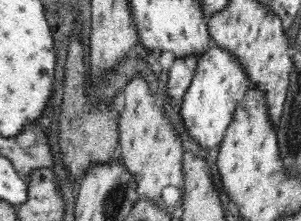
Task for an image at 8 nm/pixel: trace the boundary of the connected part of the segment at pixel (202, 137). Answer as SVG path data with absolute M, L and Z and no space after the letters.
M212 45L200 56L195 76L180 103L180 115L190 138L207 150L219 146L233 121L237 105L249 89L249 77L239 59L231 52Z

